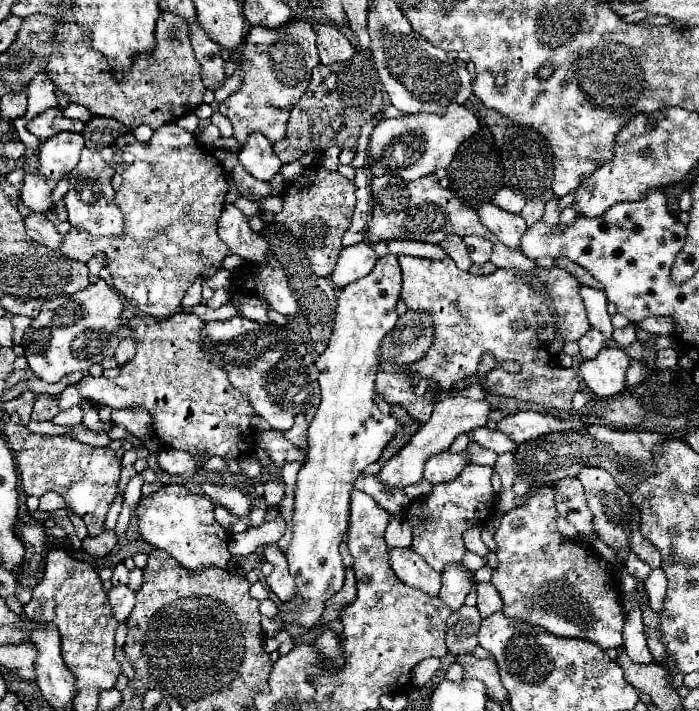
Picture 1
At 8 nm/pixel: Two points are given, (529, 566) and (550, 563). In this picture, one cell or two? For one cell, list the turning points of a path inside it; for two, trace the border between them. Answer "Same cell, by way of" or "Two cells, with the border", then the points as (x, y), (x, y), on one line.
Same cell, by way of (539, 569)

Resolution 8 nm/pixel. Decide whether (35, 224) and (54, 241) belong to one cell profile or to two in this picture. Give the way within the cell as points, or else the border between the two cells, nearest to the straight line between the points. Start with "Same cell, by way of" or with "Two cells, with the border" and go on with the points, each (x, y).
Same cell, by way of (45, 232)

